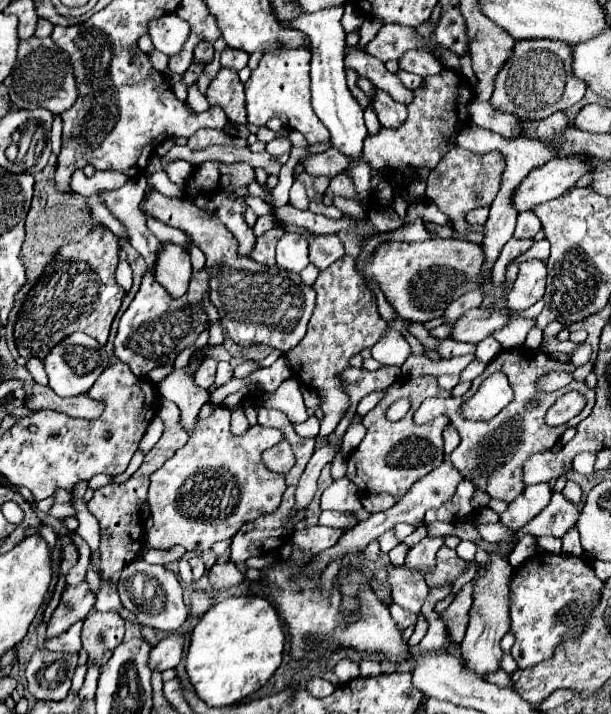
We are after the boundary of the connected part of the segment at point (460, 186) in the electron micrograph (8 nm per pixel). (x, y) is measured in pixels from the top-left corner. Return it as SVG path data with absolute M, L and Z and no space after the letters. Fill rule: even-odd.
M456 146L438 162L434 170L430 170L426 196L434 200L436 206L454 222L456 232L483 232L484 226L468 224L464 220L464 214L468 210L492 204L492 200L496 198L500 190L502 168L506 168L506 164L502 164L502 156L498 156L498 152L476 154L476 152L466 152L464 148Z

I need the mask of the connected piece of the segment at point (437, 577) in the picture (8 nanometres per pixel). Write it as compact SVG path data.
M442 546L442 548L438 550L434 570L430 570L430 572L424 574L426 584L428 584L430 588L434 588L434 586L448 586L448 584L452 584L452 580L454 580L458 574L462 574L464 566L466 566L466 562L464 562L462 558L458 558L456 550Z

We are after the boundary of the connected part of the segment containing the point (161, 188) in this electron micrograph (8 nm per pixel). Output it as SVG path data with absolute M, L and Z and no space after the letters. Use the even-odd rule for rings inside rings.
M164 171L154 173L148 178L148 183L152 184L154 188L168 197L183 197L184 188L170 181Z

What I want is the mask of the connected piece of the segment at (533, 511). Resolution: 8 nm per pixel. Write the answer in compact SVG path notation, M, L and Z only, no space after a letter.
M546 482L526 486L524 492L514 502L508 504L506 512L500 514L500 522L510 530L510 538L502 540L502 544L514 548L518 530L526 526L526 522L530 522L534 516L538 516L542 508L546 508L546 504L550 502L550 496L552 496L552 488Z

